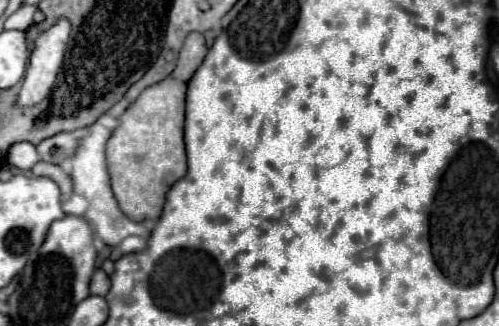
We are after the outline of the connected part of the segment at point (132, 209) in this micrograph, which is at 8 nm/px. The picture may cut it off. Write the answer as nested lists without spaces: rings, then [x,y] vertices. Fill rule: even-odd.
[[[191,32],[179,52],[175,70],[161,82],[147,86],[139,98],[121,114],[119,126],[107,140],[107,168],[111,176],[111,188],[123,214],[135,222],[157,220],[165,194],[187,172],[185,144],[183,144],[183,120],[185,120],[185,92],[193,72],[201,66],[207,54],[205,38],[199,32]]]

